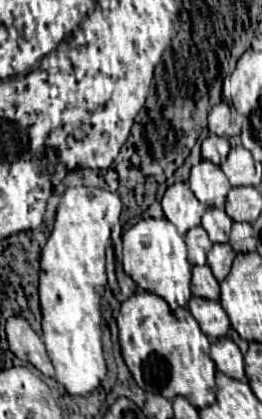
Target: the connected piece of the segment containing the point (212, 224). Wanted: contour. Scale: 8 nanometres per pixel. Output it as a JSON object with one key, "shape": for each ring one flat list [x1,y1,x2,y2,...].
{"shape":[[209,207,203,215,203,229,207,231,207,235,213,243,227,243,231,225,233,225,233,221,227,217,227,213,223,209]]}

